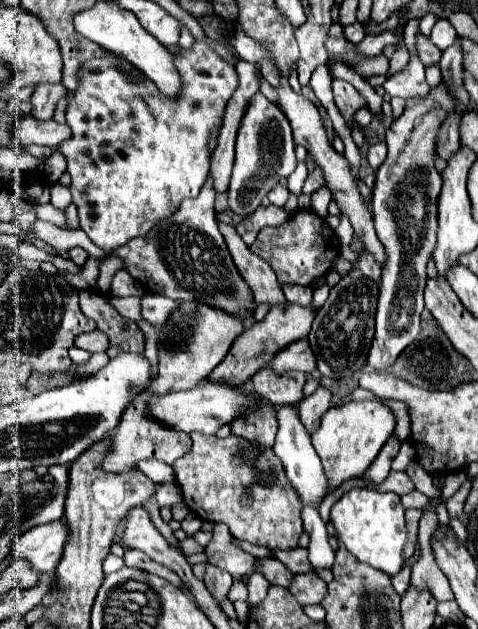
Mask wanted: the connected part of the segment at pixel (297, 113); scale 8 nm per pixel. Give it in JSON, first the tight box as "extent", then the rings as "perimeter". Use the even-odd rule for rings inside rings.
{"extent":[276,77,384,265],"perimeter":[[[280,77],[280,87],[276,89],[278,91],[278,97],[280,97],[280,107],[282,111],[286,113],[290,125],[292,125],[292,133],[294,133],[294,141],[296,145],[302,145],[308,149],[308,155],[314,159],[314,163],[324,171],[324,179],[328,183],[328,187],[332,189],[332,197],[338,201],[338,207],[344,215],[348,215],[352,227],[354,227],[354,233],[360,235],[362,239],[362,245],[376,257],[376,261],[380,265],[384,265],[384,245],[378,241],[376,237],[376,231],[374,231],[374,223],[372,223],[372,213],[368,209],[368,205],[362,201],[360,193],[358,193],[358,187],[356,187],[356,181],[350,173],[350,165],[348,161],[334,151],[334,147],[328,143],[328,137],[326,137],[326,131],[324,131],[324,125],[322,125],[322,119],[320,119],[320,113],[316,109],[316,105],[312,101],[308,101],[304,95],[300,93],[294,93],[292,87],[288,85],[288,79],[286,77]]]}

